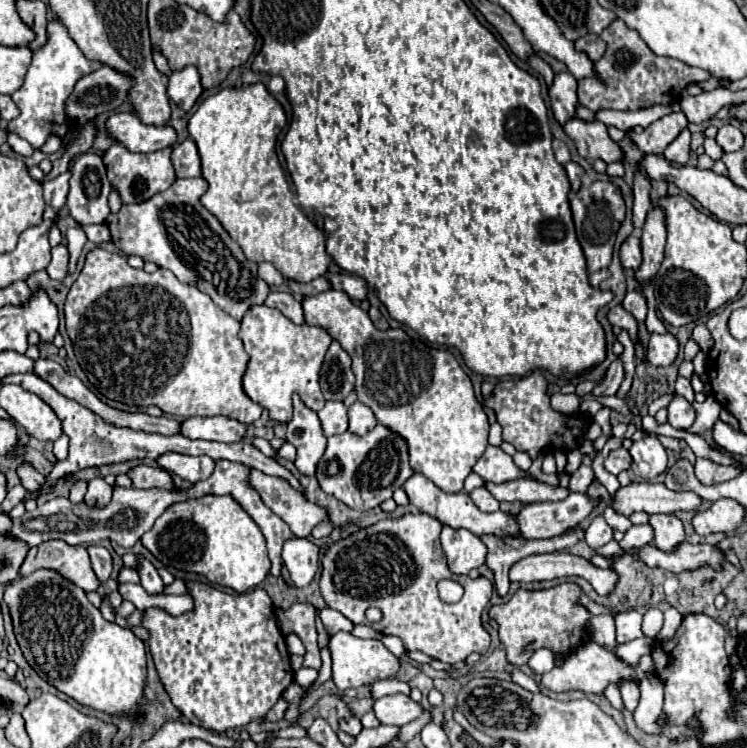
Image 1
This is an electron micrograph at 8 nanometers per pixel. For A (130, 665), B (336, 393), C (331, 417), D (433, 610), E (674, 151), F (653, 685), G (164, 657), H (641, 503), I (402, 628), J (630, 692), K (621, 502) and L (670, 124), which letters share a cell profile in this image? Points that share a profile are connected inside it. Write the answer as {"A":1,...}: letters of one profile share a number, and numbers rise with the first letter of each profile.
{"A":1,"B":2,"C":3,"D":4,"E":5,"F":6,"G":7,"H":8,"I":4,"J":9,"K":8,"L":10}

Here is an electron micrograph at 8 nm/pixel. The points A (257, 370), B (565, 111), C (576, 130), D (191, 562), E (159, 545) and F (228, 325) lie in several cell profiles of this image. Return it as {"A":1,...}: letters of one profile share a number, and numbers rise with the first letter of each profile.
{"A":1,"B":2,"C":3,"D":4,"E":4,"F":5}

